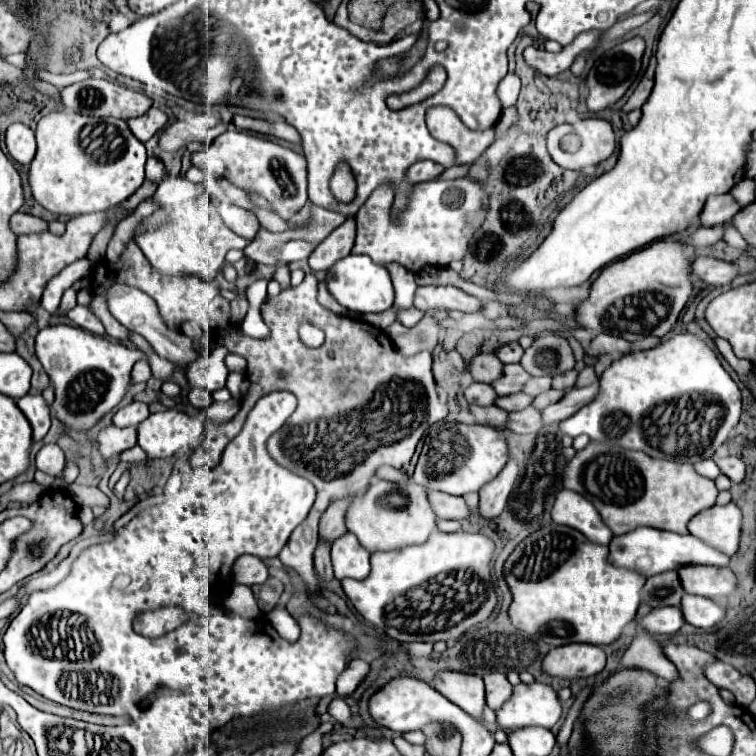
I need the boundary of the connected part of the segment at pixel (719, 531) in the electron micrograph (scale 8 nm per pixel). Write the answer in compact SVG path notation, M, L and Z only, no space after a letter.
M733 503L713 505L711 509L697 513L689 521L687 529L693 537L701 539L705 545L731 557L739 549L741 509Z

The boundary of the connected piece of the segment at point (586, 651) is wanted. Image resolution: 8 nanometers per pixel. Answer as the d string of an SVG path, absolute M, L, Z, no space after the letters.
M569 643L551 649L543 659L543 673L559 679L593 677L605 667L605 653L597 645Z

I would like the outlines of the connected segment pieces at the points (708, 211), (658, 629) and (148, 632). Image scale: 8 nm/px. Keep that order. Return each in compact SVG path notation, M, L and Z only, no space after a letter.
M725 193L719 197L709 197L705 201L703 211L699 213L699 221L703 227L715 227L715 225L723 225L725 221L729 221L735 213L739 211L739 205L735 203L735 199Z
M663 607L663 609L651 609L645 617L637 621L639 627L649 631L651 635L673 635L683 625L683 615L679 607Z
M167 607L167 609L155 609L151 613L141 613L133 627L139 635L145 637L161 637L173 629L177 629L179 625L183 625L183 621L189 621L189 613L179 609L179 607Z

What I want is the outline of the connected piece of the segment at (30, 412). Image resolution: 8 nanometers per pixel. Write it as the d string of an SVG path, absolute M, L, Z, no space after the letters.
M25 395L17 401L17 407L27 417L31 429L33 429L33 441L41 441L51 425L49 407L41 395Z

